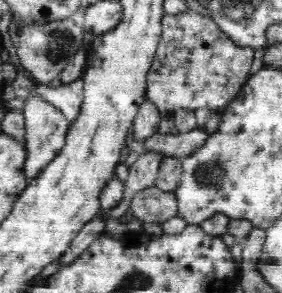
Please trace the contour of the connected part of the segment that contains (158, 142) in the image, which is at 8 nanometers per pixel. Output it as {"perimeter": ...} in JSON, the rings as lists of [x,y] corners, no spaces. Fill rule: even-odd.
{"perimeter":[[[200,127],[183,134],[170,134],[163,129],[148,139],[145,149],[157,149],[163,151],[166,157],[182,161],[200,151],[211,140],[211,135]]]}

